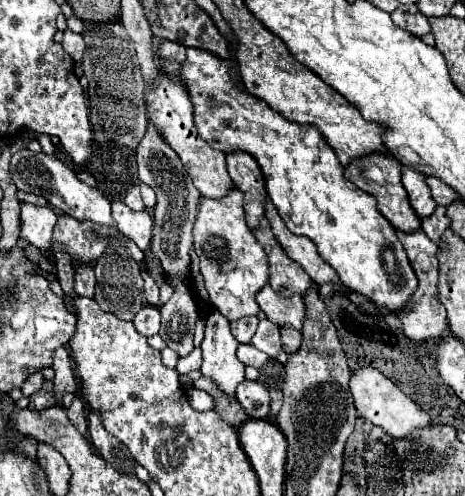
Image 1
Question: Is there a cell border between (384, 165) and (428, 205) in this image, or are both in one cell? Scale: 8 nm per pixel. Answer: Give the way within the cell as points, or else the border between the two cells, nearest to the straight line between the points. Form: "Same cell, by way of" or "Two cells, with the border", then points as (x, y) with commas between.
Two cells, with the border (401, 164), (401, 180), (408, 192), (410, 205), (418, 214), (418, 217), (421, 218)

